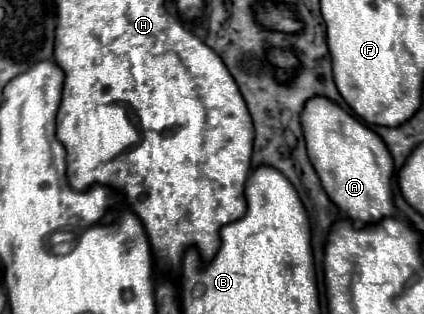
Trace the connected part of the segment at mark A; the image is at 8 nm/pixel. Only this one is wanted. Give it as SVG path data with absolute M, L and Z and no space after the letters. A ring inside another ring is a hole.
M319 96L305 104L301 124L309 160L315 166L327 196L343 210L345 218L355 228L379 224L383 218L397 216L391 192L393 160L383 140L371 128L349 116L331 100Z

